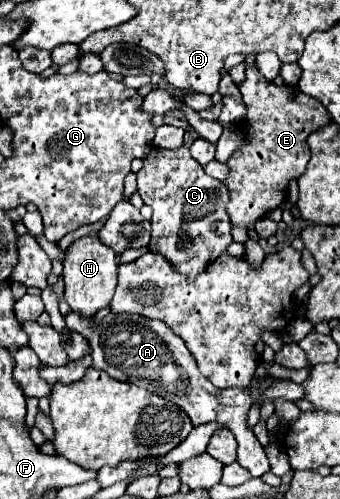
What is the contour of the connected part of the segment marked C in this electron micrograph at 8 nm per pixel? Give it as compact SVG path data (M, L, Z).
M153 148L137 174L137 192L141 194L143 202L153 208L149 250L169 258L177 272L189 276L189 280L193 280L193 276L197 276L197 272L205 268L209 260L221 256L229 242L233 242L231 222L225 212L229 202L227 188L223 182L205 176L203 166L193 160L189 148Z

